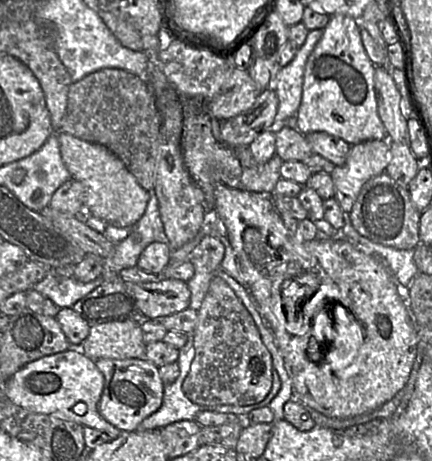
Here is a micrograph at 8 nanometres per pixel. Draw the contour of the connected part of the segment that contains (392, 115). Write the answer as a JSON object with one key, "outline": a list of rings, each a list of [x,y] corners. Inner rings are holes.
{"outline":[[[375,66],[374,86],[378,115],[386,128],[387,140],[407,143],[407,120],[411,116],[405,112],[400,91],[385,68]]]}

